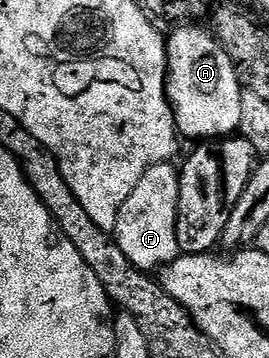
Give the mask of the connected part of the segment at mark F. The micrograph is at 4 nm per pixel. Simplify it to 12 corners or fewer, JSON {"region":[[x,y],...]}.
{"region":[[148,169],[114,240],[136,269],[181,256],[180,169]]}

